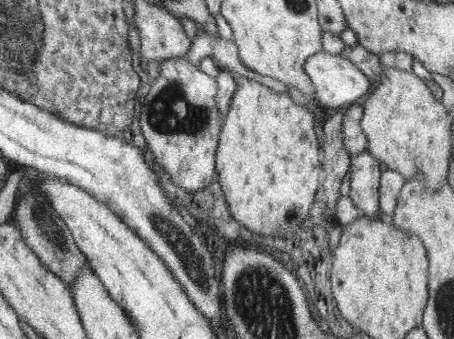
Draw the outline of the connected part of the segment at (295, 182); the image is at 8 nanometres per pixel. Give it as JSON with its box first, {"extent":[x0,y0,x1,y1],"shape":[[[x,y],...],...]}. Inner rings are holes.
{"extent":[216,65,321,238],"shape":[[[225,65],[219,67],[225,71],[229,71],[229,74],[235,76],[236,82],[239,84],[239,90],[236,92],[235,97],[232,98],[232,105],[229,107],[227,118],[225,118],[224,124],[221,127],[220,133],[220,145],[216,151],[216,170],[218,175],[218,182],[221,185],[221,191],[225,195],[227,200],[227,207],[231,217],[258,234],[261,238],[269,235],[277,236],[277,233],[286,233],[292,235],[311,217],[311,211],[309,207],[315,203],[315,195],[319,193],[319,185],[321,185],[321,161],[319,161],[319,141],[317,141],[317,135],[313,131],[313,113],[309,112],[306,106],[295,105],[291,99],[289,99],[289,92],[273,91],[273,89],[263,83],[259,83],[255,78],[249,78],[245,75],[239,75],[239,73],[233,73],[229,67]]]}

